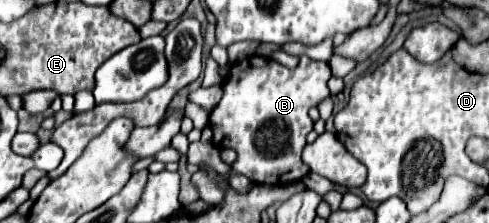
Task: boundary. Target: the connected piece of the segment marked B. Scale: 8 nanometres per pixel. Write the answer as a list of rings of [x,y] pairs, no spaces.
[[[306,55],[300,57],[300,63],[296,69],[288,69],[268,57],[248,57],[244,61],[238,61],[232,65],[230,75],[224,79],[222,89],[224,95],[220,103],[210,113],[210,129],[212,129],[212,145],[218,149],[230,147],[236,151],[236,161],[232,163],[232,175],[246,175],[252,183],[258,185],[278,185],[278,183],[290,183],[300,181],[310,173],[310,167],[302,163],[300,155],[306,145],[306,135],[312,131],[312,119],[308,115],[310,107],[324,101],[328,91],[328,79],[330,79],[330,67],[328,63],[314,61]]]

